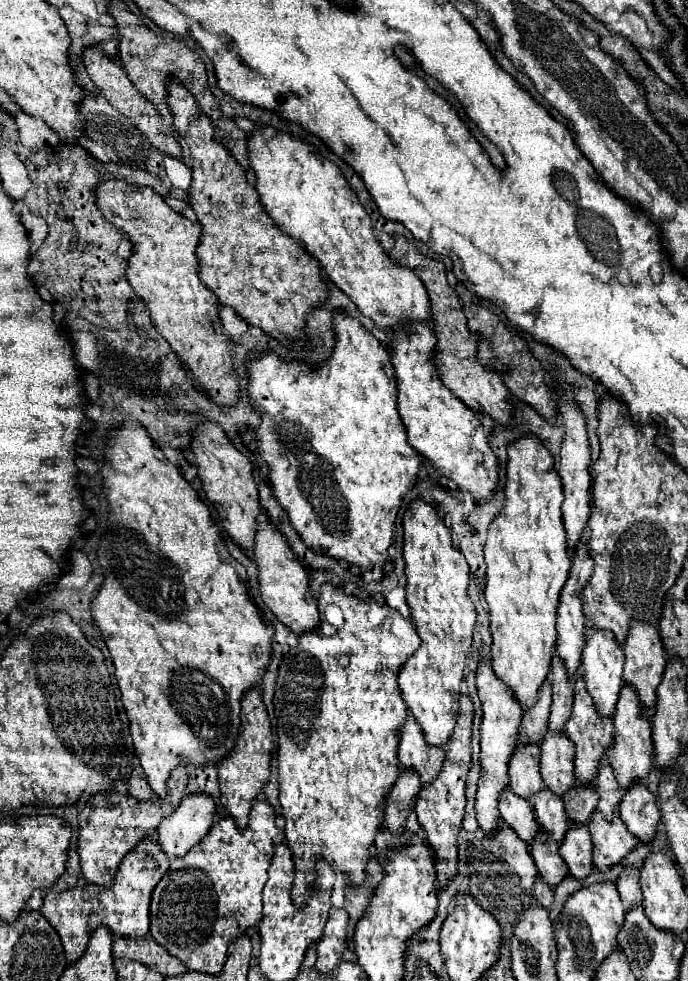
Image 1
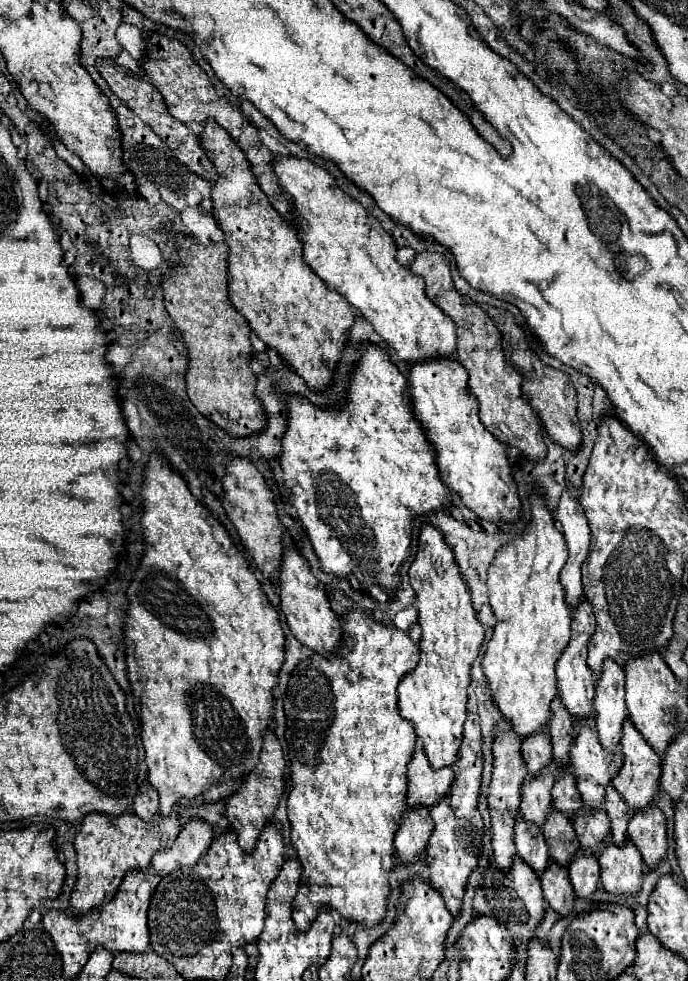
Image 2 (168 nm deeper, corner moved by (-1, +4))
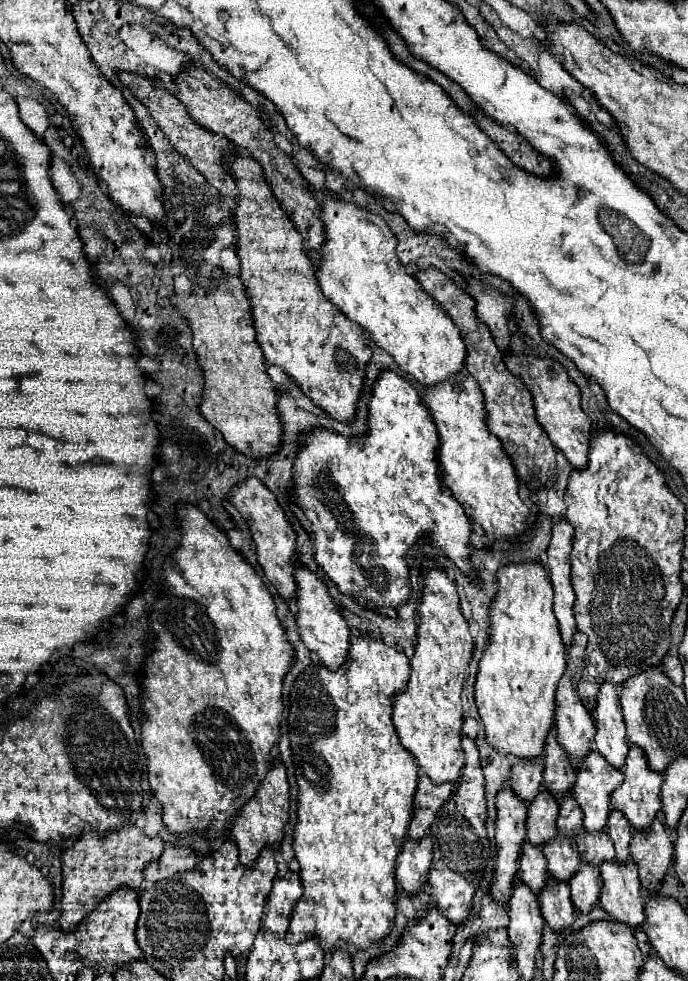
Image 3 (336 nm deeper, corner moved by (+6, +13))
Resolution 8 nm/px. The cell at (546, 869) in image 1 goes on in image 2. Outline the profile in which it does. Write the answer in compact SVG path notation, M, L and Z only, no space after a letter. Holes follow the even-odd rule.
M551 861L549 867L545 869L545 875L541 875L539 879L541 879L543 895L549 907L557 911L559 917L567 917L569 913L573 913L573 901L577 899L577 895L573 891L569 873Z

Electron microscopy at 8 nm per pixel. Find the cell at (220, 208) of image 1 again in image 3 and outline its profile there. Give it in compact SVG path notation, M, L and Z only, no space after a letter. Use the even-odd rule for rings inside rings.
M232 154L230 174L236 180L240 194L234 198L236 210L232 214L238 236L238 258L240 258L240 280L246 288L246 298L252 306L252 318L256 328L256 342L260 344L264 358L270 364L282 368L292 380L298 382L302 392L324 412L340 422L348 422L354 416L356 402L360 398L360 388L364 380L364 366L370 360L370 348L366 332L362 326L350 322L346 314L338 310L320 290L314 278L314 266L304 252L302 236L296 232L294 224L280 208L278 200L272 196L262 166L248 154Z

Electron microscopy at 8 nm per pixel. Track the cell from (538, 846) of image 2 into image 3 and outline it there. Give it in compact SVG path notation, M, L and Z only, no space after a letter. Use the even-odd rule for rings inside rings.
M528 842L522 844L522 858L520 858L520 874L518 880L528 884L534 892L540 892L546 884L546 858L538 846L530 846Z

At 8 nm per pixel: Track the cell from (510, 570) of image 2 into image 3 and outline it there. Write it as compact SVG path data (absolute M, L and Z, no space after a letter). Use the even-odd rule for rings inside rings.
M540 562L506 564L502 568L498 568L498 572L496 572L496 596L494 596L494 600L490 604L490 638L488 638L488 646L486 646L484 654L482 654L482 660L478 664L478 674L476 674L476 706L478 706L478 714L480 714L482 722L484 722L488 744L492 744L502 754L514 754L514 756L520 756L520 758L540 756L542 750L544 750L546 734L548 734L548 730L552 726L556 684L562 678L562 674L566 672L566 650L564 650L564 642L562 642L562 636L560 636L560 630L558 630L558 620L554 618L554 612L552 612L552 596L554 596L554 590L550 586L550 572Z

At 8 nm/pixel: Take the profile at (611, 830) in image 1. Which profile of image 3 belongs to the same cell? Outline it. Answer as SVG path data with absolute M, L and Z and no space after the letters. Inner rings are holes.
M628 858L626 862L604 862L600 874L602 908L618 922L624 922L632 928L640 926L644 920L644 900L634 860Z

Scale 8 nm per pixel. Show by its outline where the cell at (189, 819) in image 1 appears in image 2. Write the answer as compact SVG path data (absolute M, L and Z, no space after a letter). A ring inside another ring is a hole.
M191 819L175 839L169 851L161 851L153 857L151 869L155 875L165 877L177 869L193 867L209 849L213 841L211 825L205 821Z

